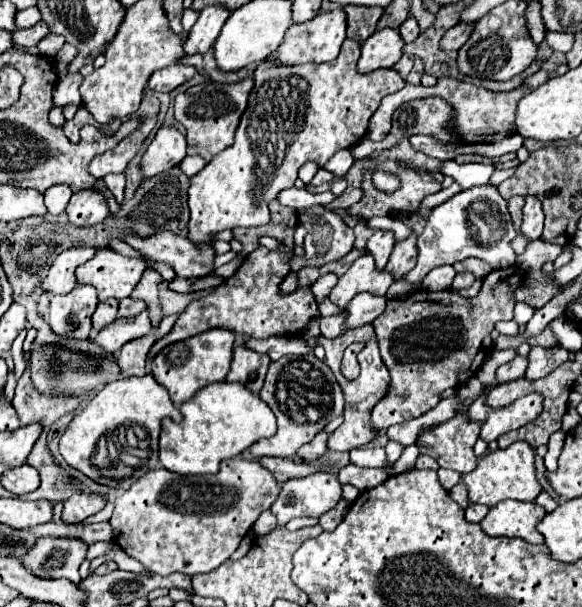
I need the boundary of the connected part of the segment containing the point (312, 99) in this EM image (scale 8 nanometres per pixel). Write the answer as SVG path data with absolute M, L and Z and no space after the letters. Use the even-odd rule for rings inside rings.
M346 40L340 56L332 62L316 64L270 64L260 62L254 70L254 88L250 92L248 108L242 114L238 124L234 144L216 154L192 180L188 188L188 206L190 206L190 222L188 222L188 238L194 242L208 242L210 236L236 226L266 226L270 220L268 202L288 186L294 186L298 178L298 170L306 162L316 162L324 166L338 150L352 148L358 144L366 130L372 114L378 110L380 100L386 94L402 90L406 84L404 78L394 68L378 68L368 74L360 74L356 62L360 58L360 42Z

